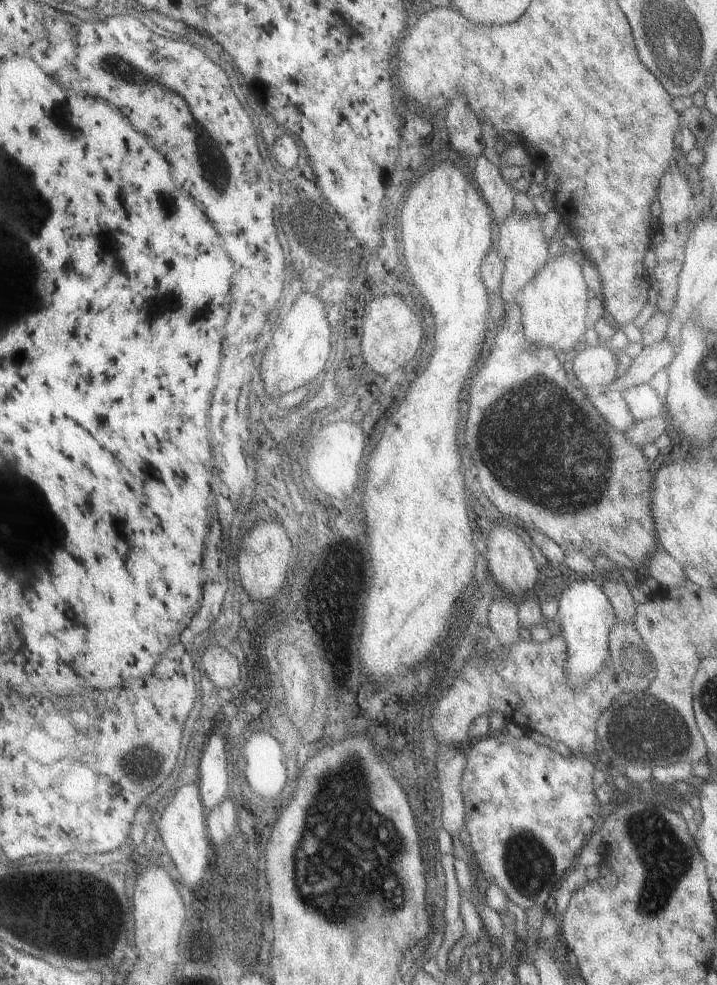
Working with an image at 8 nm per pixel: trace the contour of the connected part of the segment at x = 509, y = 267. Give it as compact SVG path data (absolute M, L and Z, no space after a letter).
M511 214L503 224L497 226L498 254L504 262L504 269L498 286L498 298L505 305L515 305L522 288L537 274L548 260L548 242L541 235L541 218L516 219Z

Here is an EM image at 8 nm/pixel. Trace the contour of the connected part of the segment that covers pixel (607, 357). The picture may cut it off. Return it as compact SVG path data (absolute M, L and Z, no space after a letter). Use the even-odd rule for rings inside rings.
M601 343L597 346L586 344L583 350L571 353L570 356L573 376L585 392L605 386L616 378L616 356Z

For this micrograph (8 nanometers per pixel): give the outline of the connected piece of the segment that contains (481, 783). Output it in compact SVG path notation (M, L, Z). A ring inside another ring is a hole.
M506 731L497 732L496 734L489 734L487 737L477 738L467 744L465 751L464 765L458 784L460 795L462 798L462 811L464 814L465 828L463 833L470 842L471 852L474 860L478 865L479 872L482 877L489 883L501 887L504 890L505 896L516 904L522 910L527 910L531 906L544 904L549 896L549 892L557 885L561 879L561 874L565 869L575 864L575 858L583 846L586 844L591 833L593 824L598 819L598 802L593 792L593 784L591 783L591 776L595 766L599 762L594 758L587 756L580 756L577 754L567 754L565 756L559 755L551 747L545 747L531 741L525 734L519 738L515 738Z

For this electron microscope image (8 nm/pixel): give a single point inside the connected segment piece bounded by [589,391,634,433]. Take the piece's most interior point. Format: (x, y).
(609, 404)

